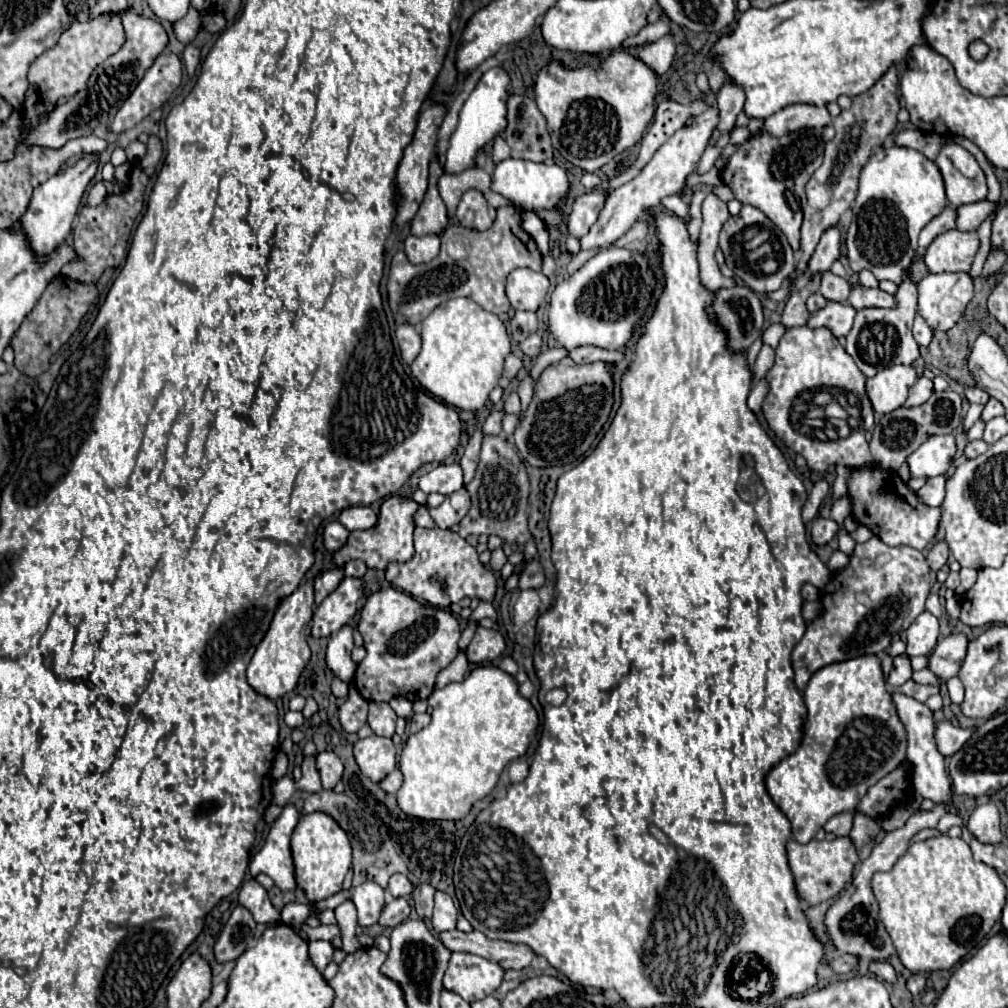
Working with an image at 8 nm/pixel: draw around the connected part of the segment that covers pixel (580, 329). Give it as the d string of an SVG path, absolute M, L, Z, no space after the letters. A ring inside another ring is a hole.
M608 248L590 258L580 270L558 282L550 298L548 330L566 350L578 346L598 346L606 350L622 348L646 312L656 278L648 258L622 248Z

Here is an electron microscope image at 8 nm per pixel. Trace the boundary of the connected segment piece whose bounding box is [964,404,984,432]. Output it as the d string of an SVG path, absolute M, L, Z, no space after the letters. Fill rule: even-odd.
M970 404L970 410L968 410L968 414L966 414L966 418L964 418L964 432L980 418L980 414L982 414L982 410L984 410L984 406L982 404Z

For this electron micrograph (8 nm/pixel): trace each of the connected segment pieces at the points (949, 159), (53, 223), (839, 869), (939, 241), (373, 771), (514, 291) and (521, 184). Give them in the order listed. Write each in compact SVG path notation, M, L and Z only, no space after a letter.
M944 144L936 166L940 168L946 184L946 196L952 206L984 200L988 194L986 178L976 158L960 144Z
M86 154L74 166L66 168L64 172L54 174L52 178L48 178L44 184L40 184L34 190L30 206L28 206L26 214L20 220L22 220L24 232L28 236L28 242L30 242L32 250L38 254L40 260L44 260L70 234L72 222L74 222L74 218L78 214L80 200L84 196L84 190L94 180L96 172L98 172L98 156L96 154Z
M836 838L832 842L812 840L808 844L798 844L796 840L790 840L786 850L788 850L788 864L796 882L796 892L800 900L804 900L808 906L816 906L824 900L838 896L840 890L846 886L846 882L852 878L854 864L858 862L858 854L850 838Z
M958 228L948 230L934 238L926 248L924 262L930 272L968 272L974 256L980 248L978 232L962 232Z
M368 736L354 744L354 758L362 774L372 782L380 782L397 767L395 746L390 738Z
M516 268L508 274L506 296L514 310L532 310L536 312L548 292L548 278L542 272L530 268Z
M504 160L494 166L492 190L525 210L534 211L547 224L556 226L562 220L561 210L556 208L556 200L564 196L564 192L568 190L568 178L566 178L566 170L556 164L546 166L526 160Z

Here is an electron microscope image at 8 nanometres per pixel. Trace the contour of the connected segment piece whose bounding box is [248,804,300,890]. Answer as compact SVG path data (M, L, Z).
M294 804L284 806L282 814L276 818L276 822L270 828L264 848L251 857L248 865L252 876L264 872L276 882L280 890L296 890L294 864L290 854L290 834L298 824L298 818L300 812L296 810Z

